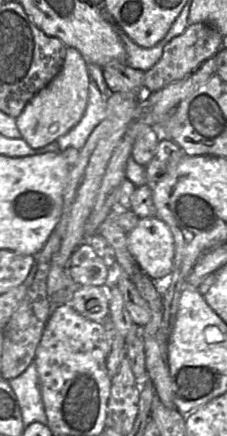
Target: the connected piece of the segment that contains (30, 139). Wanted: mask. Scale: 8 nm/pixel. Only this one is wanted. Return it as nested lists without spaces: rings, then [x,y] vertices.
[[[67,47],[60,72],[33,96],[16,117],[16,125],[29,146],[44,147],[67,133],[81,120],[87,107],[89,82],[90,75],[84,57],[76,48]]]

